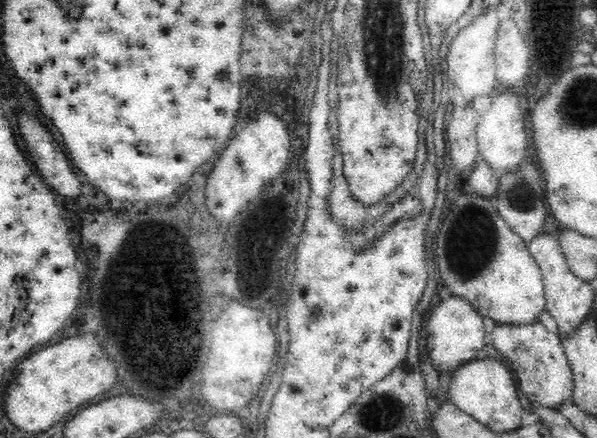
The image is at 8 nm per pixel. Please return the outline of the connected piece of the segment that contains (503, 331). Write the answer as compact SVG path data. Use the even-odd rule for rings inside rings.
M540 321L524 327L494 326L491 334L493 345L510 367L515 385L530 401L552 409L575 403L574 376L560 337L548 331Z

